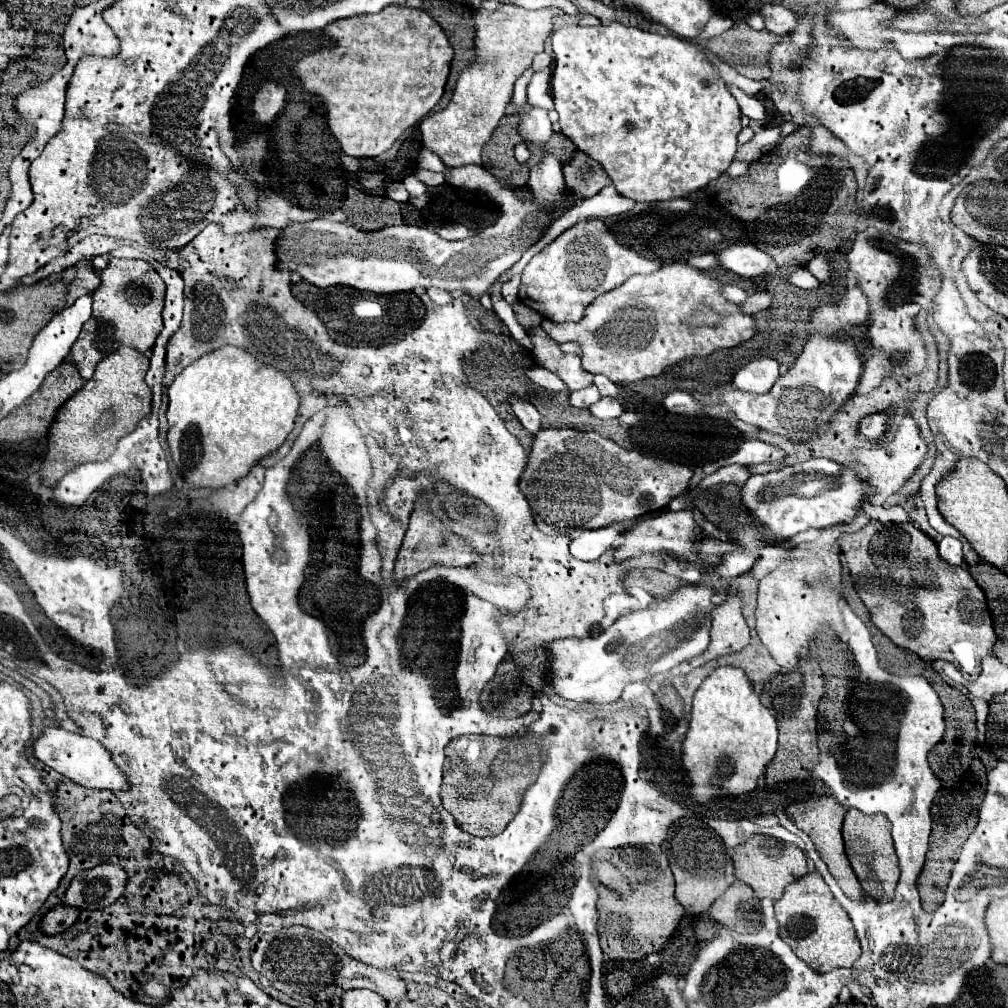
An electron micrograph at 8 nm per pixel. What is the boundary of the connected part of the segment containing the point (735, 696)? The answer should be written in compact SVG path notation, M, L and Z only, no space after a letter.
M733 666L713 670L695 692L689 730L681 748L689 796L699 804L711 804L727 796L753 792L775 750L777 722L761 704L745 672Z

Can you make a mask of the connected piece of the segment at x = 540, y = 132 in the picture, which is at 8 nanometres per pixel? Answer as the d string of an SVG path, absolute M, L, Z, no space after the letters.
M533 108L531 114L523 114L519 124L519 134L535 144L545 144L553 134L547 110Z

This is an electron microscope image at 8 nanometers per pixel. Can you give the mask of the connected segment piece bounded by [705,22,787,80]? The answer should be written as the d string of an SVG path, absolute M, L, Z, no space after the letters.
M737 22L727 32L711 38L705 48L715 52L741 74L755 80L767 80L771 76L769 52L785 40L787 38L775 36L767 30L753 30L745 22Z

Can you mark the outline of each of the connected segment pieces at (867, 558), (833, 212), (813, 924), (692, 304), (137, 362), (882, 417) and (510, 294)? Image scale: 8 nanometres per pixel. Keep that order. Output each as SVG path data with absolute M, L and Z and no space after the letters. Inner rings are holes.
M871 520L867 526L863 526L857 532L841 534L839 546L847 558L855 590L865 602L865 606L869 608L871 622L889 640L893 640L893 644L915 652L923 660L943 658L955 664L965 674L967 680L975 680L979 676L981 660L993 654L993 644L997 642L997 634L993 630L985 594L963 566L951 566L949 562L945 562L937 552L937 544L911 522L883 524Z
M803 126L785 136L773 152L761 156L761 160L753 164L749 176L731 178L729 174L723 174L709 184L709 188L715 190L715 198L727 200L731 214L747 224L753 244L767 254L773 254L777 264L805 264L821 252L837 250L845 240L849 240L851 232L857 232L857 180L853 168L839 156L819 156L809 152L809 140L811 128Z
M811 872L785 888L785 894L775 902L775 918L781 938L791 946L795 956L821 974L833 968L851 968L861 954L847 912L835 900L819 872Z
M681 262L665 264L647 276L631 276L619 288L595 298L585 308L585 316L579 322L557 324L543 320L541 328L559 344L577 342L581 346L579 356L583 368L591 374L603 374L615 384L661 376L665 368L679 360L733 348L753 338L757 332L753 316L745 316L737 304L729 302L721 294L721 284L715 278ZM701 304L707 304L721 316L717 326L685 324Z
M121 346L117 352L97 364L93 378L59 408L49 428L47 454L43 466L39 468L41 484L55 488L57 482L75 466L107 460L113 454L119 438L135 430L137 422L143 420L151 410L151 390L145 384L147 368L149 358L129 346Z
M881 412L866 416L860 422L860 433L871 440L879 440L888 426L888 413Z
M521 274L511 276L511 278L503 284L501 292L503 292L503 298L505 298L509 304L515 304L515 302L517 302L517 290L519 290L519 284L521 284Z

